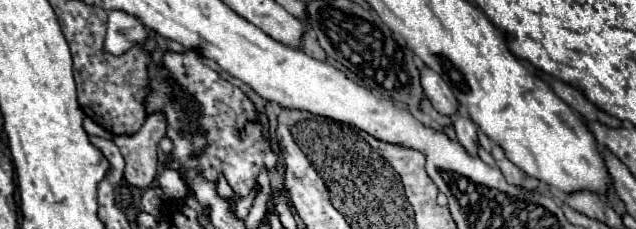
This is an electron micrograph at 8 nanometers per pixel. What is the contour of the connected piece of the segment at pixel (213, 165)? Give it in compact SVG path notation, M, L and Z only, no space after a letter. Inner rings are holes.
M189 50L187 54L165 52L163 60L157 64L157 72L151 74L151 94L147 98L147 112L165 112L167 116L167 136L173 140L175 146L171 158L167 160L167 168L179 170L179 166L185 166L189 170L187 178L203 174L207 180L217 180L219 174L223 174L235 192L233 200L247 196L251 186L257 186L255 180L263 166L267 170L275 168L277 158L271 152L271 144L263 140L253 102L235 84L223 80L213 68L205 66L195 50Z

